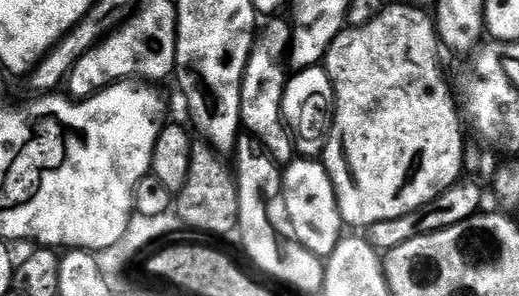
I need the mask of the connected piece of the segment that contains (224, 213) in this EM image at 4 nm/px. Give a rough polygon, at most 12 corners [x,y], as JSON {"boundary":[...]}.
{"boundary":[[194,141],[175,214],[205,234],[237,230],[232,169]]}

